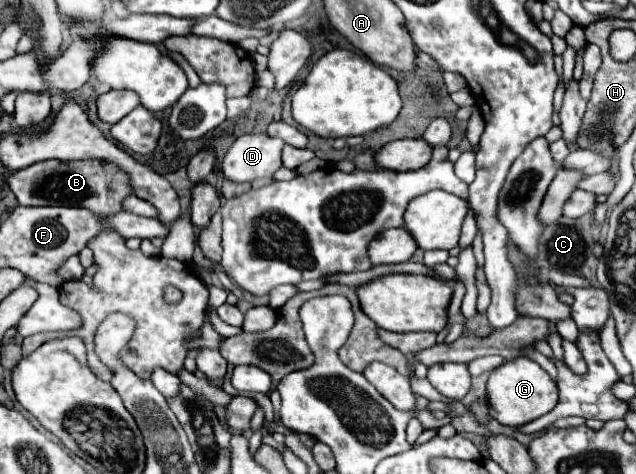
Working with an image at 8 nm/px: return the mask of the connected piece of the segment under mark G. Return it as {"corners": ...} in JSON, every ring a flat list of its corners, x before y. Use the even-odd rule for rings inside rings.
{"corners":[[516,358,512,362,504,362,496,370,490,372,488,384,486,384,486,394,488,394,488,410,490,418,498,420,504,426,522,426,528,424,546,412,550,412,556,406,558,400,558,388,550,380,550,376,536,364,534,360,528,358]]}

